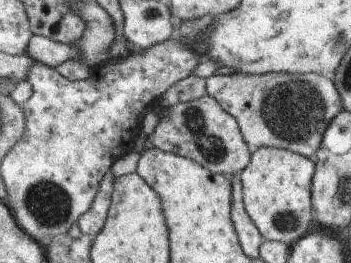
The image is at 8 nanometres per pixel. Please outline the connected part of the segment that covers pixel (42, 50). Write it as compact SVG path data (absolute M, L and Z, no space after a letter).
M34 33L30 37L30 43L28 43L26 52L39 63L52 68L56 67L56 65L62 65L68 59L77 59L79 56L75 43L74 45L60 43L46 36Z

